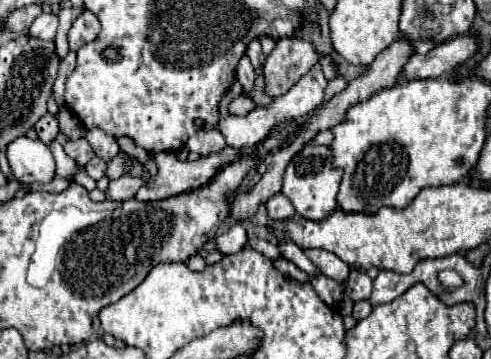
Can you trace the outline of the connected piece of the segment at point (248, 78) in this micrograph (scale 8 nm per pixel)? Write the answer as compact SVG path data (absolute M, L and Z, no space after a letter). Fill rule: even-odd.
M242 55L242 59L238 61L236 79L242 83L244 89L252 89L252 85L254 85L254 67L252 67L248 55Z

